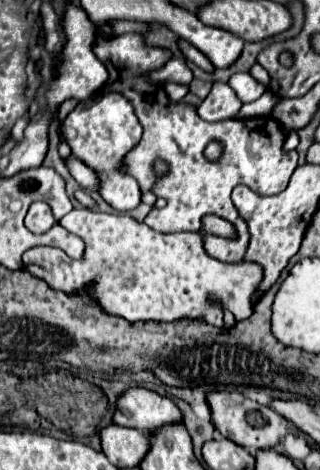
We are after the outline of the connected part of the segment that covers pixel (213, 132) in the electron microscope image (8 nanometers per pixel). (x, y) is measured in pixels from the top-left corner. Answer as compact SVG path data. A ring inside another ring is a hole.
M98 33L92 51L110 71L110 77L102 87L102 91L104 93L116 91L126 99L132 99L136 115L140 117L144 127L142 141L126 153L122 161L122 169L126 171L126 175L132 175L140 183L142 191L154 191L158 197L168 199L168 205L164 208L153 208L145 217L144 223L154 231L162 231L162 233L196 231L196 229L200 231L202 227L200 217L204 217L206 213L220 215L238 225L240 237L234 241L222 237L210 237L204 241L206 251L212 257L218 257L226 263L242 261L246 255L246 247L250 245L250 231L244 219L240 219L230 193L236 185L246 185L258 195L276 195L282 189L286 189L284 183L288 185L296 169L294 165L298 165L298 159L294 163L294 157L290 157L290 153L296 151L282 149L286 141L286 133L282 125L270 115L252 117L252 119L238 117L220 123L206 123L200 119L196 105L170 101L168 93L164 91L164 85L154 83L150 79L150 73L164 67L172 59L172 53L170 49L164 47L146 45L146 41L136 33L126 33L120 37L108 37L108 35L104 37L102 33ZM212 139L218 139L224 145L224 155L216 163L208 161L202 153ZM156 161L164 161L168 165L168 171L164 175L156 173L154 169Z

